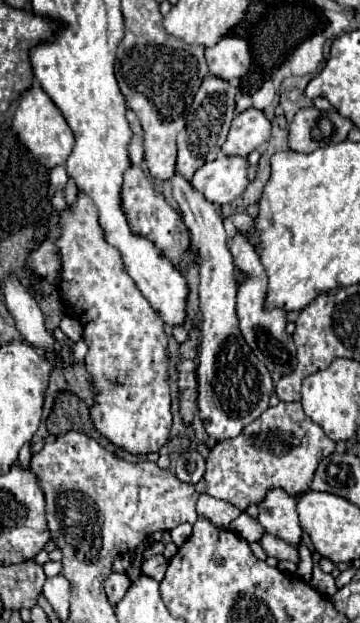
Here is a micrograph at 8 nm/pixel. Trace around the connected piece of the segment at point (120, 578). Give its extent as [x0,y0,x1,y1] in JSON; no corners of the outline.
[105,573,131,607]

